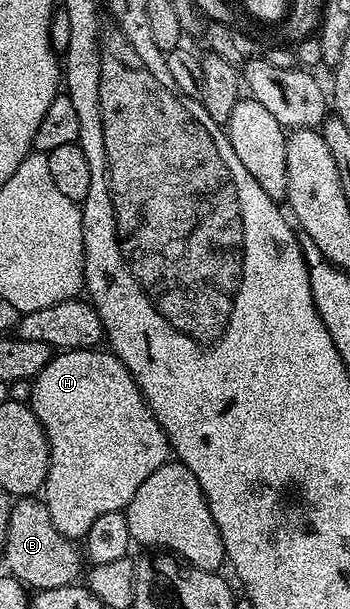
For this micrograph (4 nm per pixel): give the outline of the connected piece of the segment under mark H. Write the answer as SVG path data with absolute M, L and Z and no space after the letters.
M83 349L81 351L62 351L55 354L48 361L48 365L44 365L44 369L39 375L34 376L32 386L28 391L29 405L36 413L50 446L50 472L46 474L44 502L48 513L52 517L52 525L56 525L56 529L60 529L60 533L64 533L66 539L82 541L85 540L88 529L92 529L92 525L96 522L96 517L104 517L104 513L116 513L130 504L136 489L140 489L140 485L144 485L144 481L148 481L148 477L152 477L152 473L156 473L156 469L160 469L168 462L172 455L172 448L166 439L164 429L158 424L154 414L151 413L150 406L146 403L146 398L140 393L132 373L128 373L125 365L109 349Z

